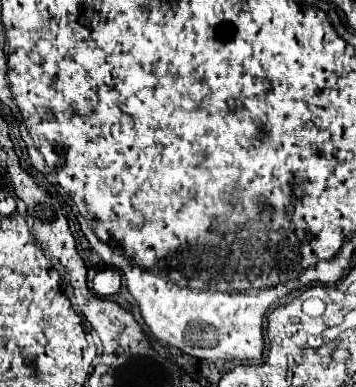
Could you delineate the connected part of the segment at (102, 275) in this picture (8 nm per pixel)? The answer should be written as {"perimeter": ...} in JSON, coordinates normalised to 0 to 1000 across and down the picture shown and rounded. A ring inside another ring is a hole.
{"perimeter":[[[303,693],[303,698],[275,703],[264,713],[258,749],[264,749],[264,760],[275,760],[287,770],[303,770],[303,765],[326,760],[337,749],[337,708],[320,693]]]}

